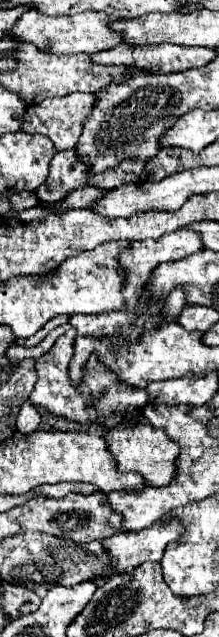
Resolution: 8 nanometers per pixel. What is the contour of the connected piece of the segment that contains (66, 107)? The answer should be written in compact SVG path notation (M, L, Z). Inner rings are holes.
M76 92L76 94L62 96L62 98L46 98L40 104L32 104L26 110L20 130L28 134L44 134L54 142L56 150L68 150L76 146L80 130L82 130L82 120L86 120L92 106L94 106L94 94Z

